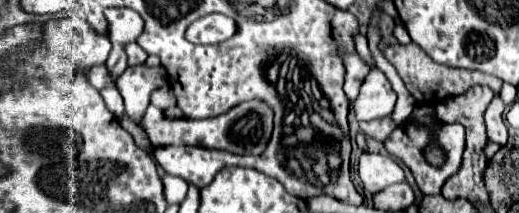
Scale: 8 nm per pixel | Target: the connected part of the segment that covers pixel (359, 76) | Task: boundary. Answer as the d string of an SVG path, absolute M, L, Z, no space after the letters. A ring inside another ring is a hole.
M342 53L342 61L344 61L344 69L346 69L344 93L350 101L354 101L358 97L364 75L368 75L368 71L370 71L370 65L358 53Z

